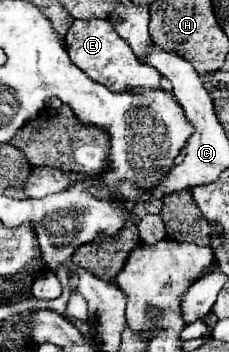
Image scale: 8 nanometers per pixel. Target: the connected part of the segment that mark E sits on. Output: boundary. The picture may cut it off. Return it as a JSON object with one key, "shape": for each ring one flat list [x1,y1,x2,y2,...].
{"shape":[[90,19,90,21,74,21,66,33,66,49,76,67,80,67,92,81,108,87,110,91,124,91,126,87,150,87,160,89,158,71,150,65,140,65,132,49,124,39,116,35,108,19]]}

